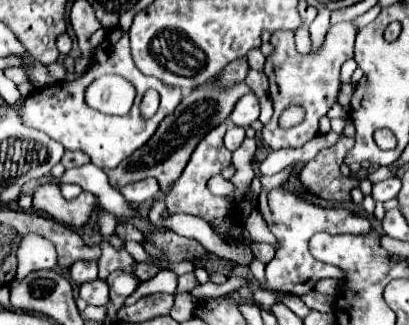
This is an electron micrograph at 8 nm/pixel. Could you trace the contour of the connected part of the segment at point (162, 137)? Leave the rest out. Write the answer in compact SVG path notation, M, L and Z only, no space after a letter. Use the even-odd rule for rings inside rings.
M213 82L193 90L191 96L185 96L179 102L177 110L173 114L169 114L165 118L165 122L159 124L157 132L153 134L153 138L145 146L135 150L117 168L107 170L109 184L113 188L121 188L123 186L123 176L155 176L159 180L161 190L169 188L169 184L173 180L177 180L177 176L181 176L193 148L205 138L205 134L211 128L221 124L221 120L225 120L229 116L229 112L233 110L235 102L249 92L251 92L251 88L247 84L235 84L233 88L229 88L229 92L217 92L217 88L213 88Z

